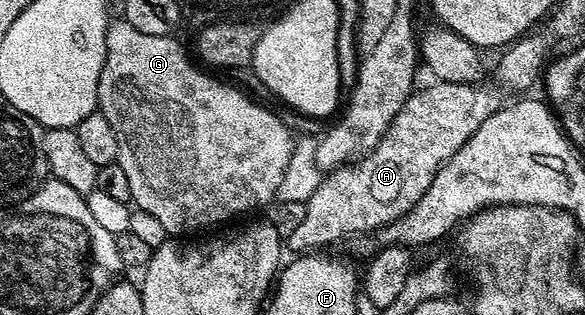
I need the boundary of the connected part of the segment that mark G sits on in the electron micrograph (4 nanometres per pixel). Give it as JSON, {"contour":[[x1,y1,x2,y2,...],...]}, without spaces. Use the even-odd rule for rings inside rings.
{"contour":[[127,20,121,22,113,21,108,27,107,48,108,55,104,58,104,71,100,73,100,84,98,86,98,106,110,120,114,132,118,136,118,148,120,149,120,167,130,176,130,192,132,202,141,210,150,212,162,223,162,228,170,236,192,236,195,230,208,230,219,222,228,222,255,206,264,206,268,201,271,203,276,198,276,189,282,184,282,176,286,172,286,164,290,164,290,156,294,145,294,137,284,127,284,122,276,114,271,114,264,106,251,102,240,90,219,82,207,74,207,69,199,70,194,63,188,59,188,54,175,42,175,37,166,34,147,34,134,27]]}

